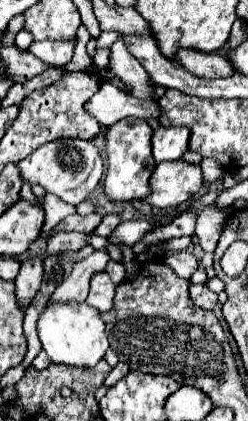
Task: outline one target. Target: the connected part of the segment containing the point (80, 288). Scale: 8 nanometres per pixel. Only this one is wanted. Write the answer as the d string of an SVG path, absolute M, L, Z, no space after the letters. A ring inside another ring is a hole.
M95 250L89 258L81 260L75 264L73 272L57 286L53 296L49 298L47 304L67 304L67 302L77 302L83 304L89 294L89 278L93 272L105 270L109 260L109 254L105 250Z

